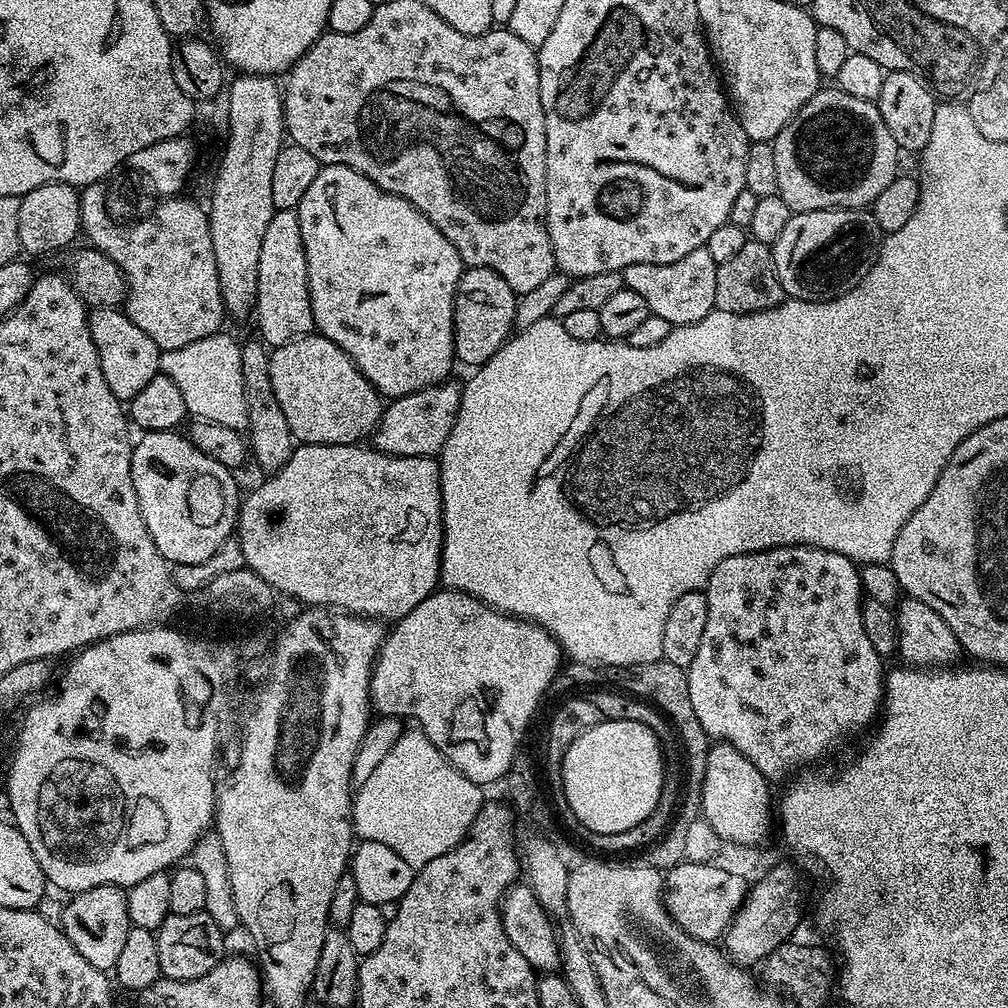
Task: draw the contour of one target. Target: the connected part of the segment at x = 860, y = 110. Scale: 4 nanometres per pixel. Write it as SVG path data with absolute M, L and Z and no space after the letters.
M824 86L815 92L770 143L778 170L778 195L792 213L823 208L867 209L898 175L898 149L886 122L882 122L880 107L866 98L854 98L835 86Z

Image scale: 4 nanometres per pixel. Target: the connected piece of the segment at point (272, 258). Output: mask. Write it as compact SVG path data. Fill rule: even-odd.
M281 208L273 212L270 226L266 226L266 235L262 237L262 251L258 253L255 320L260 327L259 339L269 349L286 346L286 342L309 335L315 329L306 250L302 246L302 226L298 226L295 208Z

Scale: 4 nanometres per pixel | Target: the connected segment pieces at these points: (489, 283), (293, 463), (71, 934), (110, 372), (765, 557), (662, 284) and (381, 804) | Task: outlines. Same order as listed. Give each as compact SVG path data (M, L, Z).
M465 267L460 274L454 302L455 359L464 364L484 364L508 343L516 322L517 293L510 290L506 278L489 268Z
M300 444L293 447L292 456L275 474L269 475L260 486L253 492L247 493L243 497L240 505L240 515L238 517L238 541L241 546L242 554L245 556L245 565L253 572L265 580L269 586L277 593L285 592L288 596L293 596L296 600L301 600L301 605L315 606L317 608L331 608L347 612L354 616L362 616L369 620L381 622L395 622L401 620L418 602L422 602L426 597L437 591L440 579L440 555L444 549L444 511L442 510L442 490L440 489L440 462L436 456L395 456L378 451L375 446L361 446L360 444Z
M113 884L94 886L90 890L75 893L69 900L72 901L58 917L58 923L66 938L74 942L74 950L78 950L78 954L82 954L82 958L86 958L90 966L103 972L115 969L118 954L122 954L122 945L126 942L126 934L132 927L126 910L127 891Z
M94 308L89 311L88 325L94 338L94 346L98 350L98 358L102 366L102 378L106 378L106 386L121 402L131 402L150 382L150 378L161 375L160 348L143 330L138 330L134 322L120 308Z
M806 544L747 552L718 562L703 593L708 607L706 630L694 662L686 669L694 714L709 738L746 754L768 781L791 777L797 770L815 765L812 763L822 759L847 732L860 732L877 719L886 667L862 626L856 561Z
M707 246L690 250L690 254L686 254L686 258L678 258L678 262L634 262L634 266L626 266L623 270L624 287L634 290L634 294L639 294L646 301L651 315L666 318L666 322L673 326L702 322L702 318L706 318L706 314L710 314L716 308L716 265Z
M406 730L402 738L394 742L390 754L386 754L386 758L374 766L370 778L366 778L366 782L355 793L352 801L352 826L360 840L382 842L382 846L390 846L390 850L399 854L412 869L419 870L426 866L426 862L442 858L442 854L454 850L454 846L463 842L474 818L486 802L486 796L480 792L483 792L481 785L463 776L423 732Z

